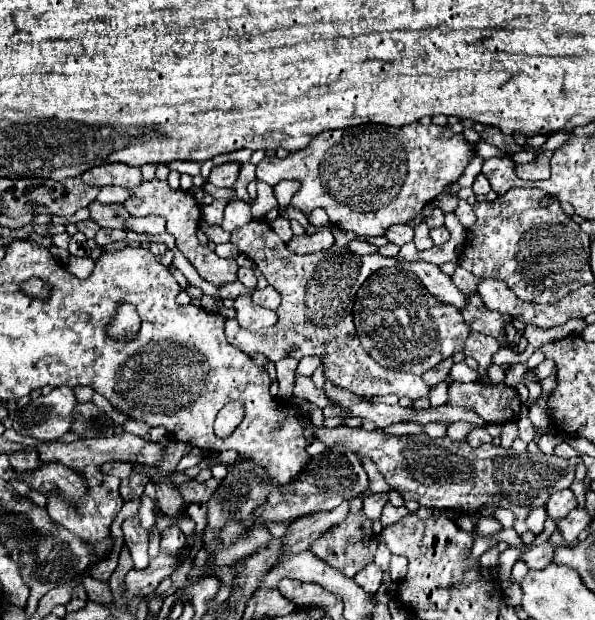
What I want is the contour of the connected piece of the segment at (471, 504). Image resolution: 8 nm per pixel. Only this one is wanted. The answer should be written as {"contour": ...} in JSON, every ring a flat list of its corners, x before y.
{"contour":[[336,426,336,428,312,428,312,436,320,442,324,442,328,448,334,446,346,446,346,450,354,452,358,458,370,458,386,482,396,488,402,498,416,500,420,506,426,508,440,508,440,510,456,510,456,512,476,512,482,506,494,506,500,504,502,508,510,508,516,516,516,532,526,532,526,516,530,508,544,506,550,490,562,490,570,488,574,482,574,466,568,464,568,460,556,458,556,456,530,456,528,452,514,452,504,450,500,446,482,444,478,448,472,448,468,442,452,442,450,438,432,438,428,434,418,436,390,436,382,430,362,430,362,428,348,428,348,426]]}

